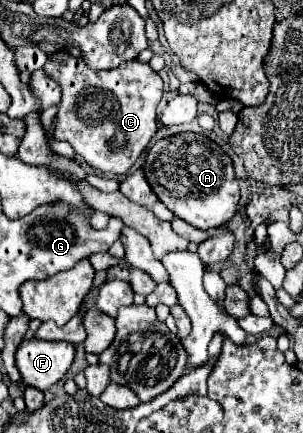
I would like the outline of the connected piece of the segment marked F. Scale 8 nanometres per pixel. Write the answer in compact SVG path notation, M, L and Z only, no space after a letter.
M36 337L24 339L16 349L16 367L22 375L22 383L46 391L70 369L74 353L74 345L42 341Z

